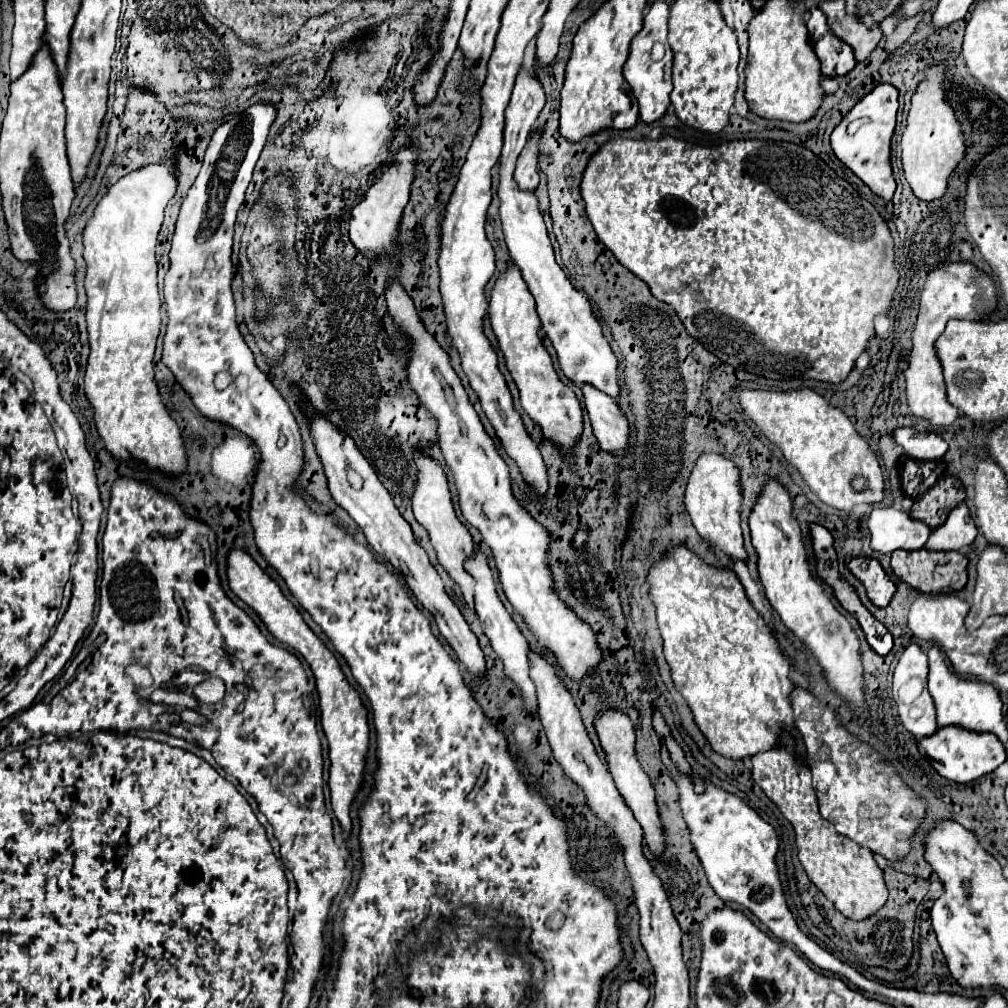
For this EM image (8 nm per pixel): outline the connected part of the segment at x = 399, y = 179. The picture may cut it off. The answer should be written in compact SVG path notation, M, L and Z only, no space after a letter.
M405 147L397 153L395 163L389 167L389 171L377 179L377 183L367 191L365 199L353 209L351 223L349 223L349 237L357 245L359 251L365 253L365 257L373 257L379 253L391 253L393 255L393 243L397 237L397 225L401 221L403 207L409 201L409 187L413 181L413 165L415 165L415 149Z

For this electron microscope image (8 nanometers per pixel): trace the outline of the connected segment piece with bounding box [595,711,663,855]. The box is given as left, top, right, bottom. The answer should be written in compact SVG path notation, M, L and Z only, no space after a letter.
M607 711L601 717L595 719L595 729L601 741L601 747L607 753L609 759L609 773L615 779L615 785L619 789L619 793L625 797L629 809L633 811L635 819L641 823L643 833L645 833L645 843L651 847L651 851L655 855L659 855L659 845L663 845L663 837L659 837L659 815L657 815L657 805L655 805L655 791L651 787L649 777L645 775L645 771L641 769L641 765L635 759L635 731L633 731L633 723L629 721L627 715L619 713L619 711Z

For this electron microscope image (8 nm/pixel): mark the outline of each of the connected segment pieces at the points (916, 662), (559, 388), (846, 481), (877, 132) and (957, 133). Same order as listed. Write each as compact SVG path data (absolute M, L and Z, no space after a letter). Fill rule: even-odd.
M911 643L903 651L901 659L897 661L897 667L895 667L895 673L893 673L893 701L897 705L903 727L909 733L913 733L917 739L927 737L937 729L933 699L927 691L927 655L915 643Z
M513 265L509 267L495 283L489 299L489 319L491 327L499 339L499 347L507 359L507 369L517 383L517 389L521 393L521 405L527 411L527 415L541 425L545 437L559 443L559 447L565 451L569 449L581 435L583 419L581 419L581 405L573 393L571 387L567 387L555 373L553 361L545 347L541 345L541 339L537 337L539 329L539 317L535 311L533 295L529 293L521 271Z
M743 389L739 403L745 415L773 441L785 459L801 473L809 489L827 505L849 511L857 503L879 503L883 499L883 471L871 447L855 431L849 417L831 407L813 389L759 391Z
M883 83L877 85L871 93L867 93L861 101L857 101L831 133L831 147L837 159L843 165L847 165L875 195L879 195L885 201L891 201L895 193L895 179L891 171L891 137L895 129L895 115L897 115L897 89L893 85ZM859 117L869 117L869 123L861 125L855 135L849 135L847 123Z
M929 67L923 83L919 83L915 95L911 97L911 111L901 141L901 163L905 179L909 181L913 193L925 201L943 197L947 177L951 175L951 171L955 169L955 165L961 161L963 155L965 155L963 135L951 105L945 101L941 67Z

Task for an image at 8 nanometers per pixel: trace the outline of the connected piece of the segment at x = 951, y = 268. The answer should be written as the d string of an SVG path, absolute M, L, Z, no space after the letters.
M949 263L929 273L919 299L919 315L913 329L913 349L909 355L909 367L905 371L907 403L909 411L915 417L929 419L937 427L951 425L959 417L959 411L945 397L943 373L935 357L935 339L939 337L939 333L943 333L949 319L983 319L987 313L995 311L995 307L995 285L973 263Z

